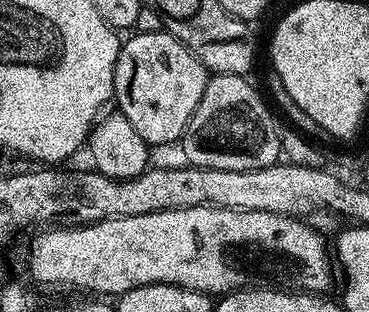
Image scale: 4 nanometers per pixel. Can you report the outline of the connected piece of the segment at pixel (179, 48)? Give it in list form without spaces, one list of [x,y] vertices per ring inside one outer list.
[[[167,30],[158,34],[136,32],[129,36],[132,37],[121,43],[118,62],[114,66],[115,107],[150,146],[172,144],[175,140],[177,143],[194,110],[202,102],[210,73],[181,40]]]

